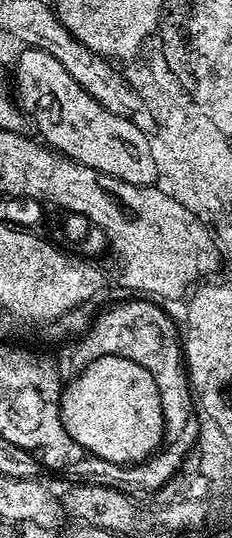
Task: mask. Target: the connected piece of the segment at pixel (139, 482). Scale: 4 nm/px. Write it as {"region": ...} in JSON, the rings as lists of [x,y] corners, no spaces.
{"region":[[[193,413],[187,420],[180,421],[180,429],[168,437],[167,444],[169,445],[166,444],[159,452],[153,453],[145,461],[139,461],[133,465],[123,465],[106,462],[100,456],[89,455],[72,465],[70,469],[71,477],[79,483],[109,486],[109,488],[115,488],[129,496],[137,496],[136,494],[144,492],[157,493],[173,477],[175,471],[195,447],[199,432],[200,418]]]}

